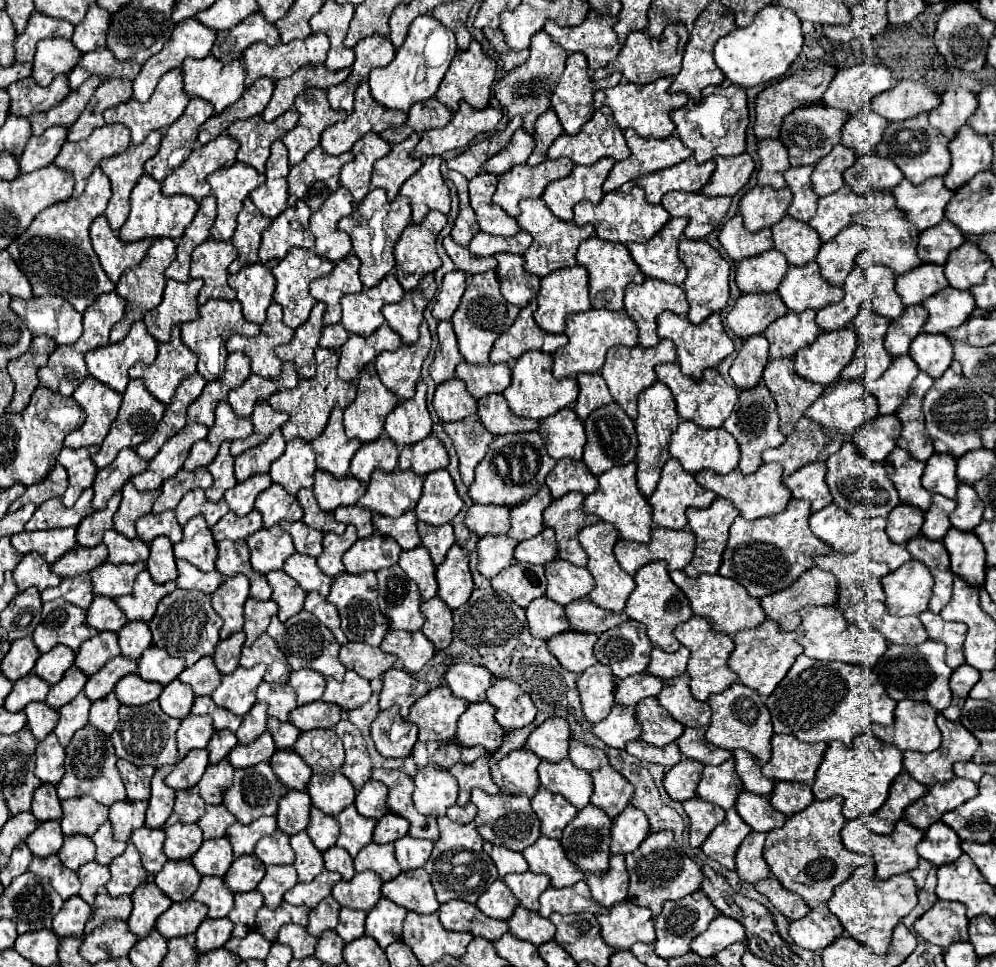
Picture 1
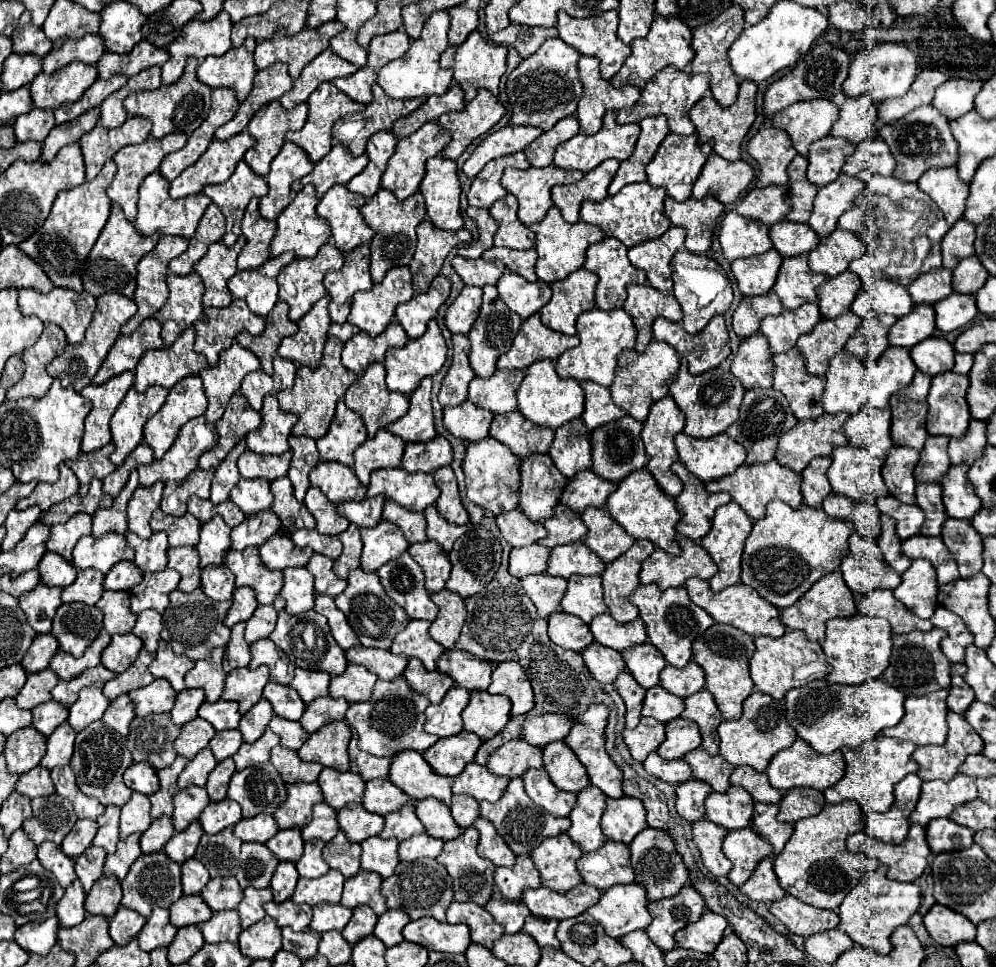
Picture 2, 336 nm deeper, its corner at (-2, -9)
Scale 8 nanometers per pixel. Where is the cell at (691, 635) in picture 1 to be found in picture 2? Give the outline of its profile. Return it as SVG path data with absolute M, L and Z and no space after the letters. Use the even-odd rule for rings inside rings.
M714 623L710 629L706 629L692 645L694 649L694 661L706 671L706 689L714 695L716 705L722 713L724 721L738 719L742 715L742 703L752 693L754 683L748 673L748 661L754 655L754 637L748 633L734 629L730 625Z

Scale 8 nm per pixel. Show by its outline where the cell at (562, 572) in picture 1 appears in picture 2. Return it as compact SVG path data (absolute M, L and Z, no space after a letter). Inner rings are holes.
M574 575L568 579L568 589L562 597L562 611L582 617L586 623L590 623L596 615L602 615L608 611L604 597L602 597L602 583L600 577L582 577Z

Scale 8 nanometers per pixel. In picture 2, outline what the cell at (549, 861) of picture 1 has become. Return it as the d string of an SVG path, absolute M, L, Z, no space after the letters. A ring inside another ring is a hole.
M566 833L546 837L532 853L530 859L534 861L542 887L554 891L568 891L574 885L582 883L582 875L576 869L576 861L582 857L578 843L574 843Z

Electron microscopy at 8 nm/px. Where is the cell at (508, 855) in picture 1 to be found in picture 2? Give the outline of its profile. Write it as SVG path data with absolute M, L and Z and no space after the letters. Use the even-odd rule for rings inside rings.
M478 817L474 821L474 827L480 833L480 843L478 843L480 857L490 859L498 867L512 867L516 861L516 855L510 851L510 847L504 843L504 839L496 833L494 825L488 819Z

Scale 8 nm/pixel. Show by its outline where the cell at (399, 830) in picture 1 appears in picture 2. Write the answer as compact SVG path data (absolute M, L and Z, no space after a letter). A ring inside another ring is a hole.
M402 805L400 811L388 813L386 817L386 825L380 833L380 837L388 839L388 837L396 837L398 841L404 841L408 837L412 837L414 833L422 833L422 821L416 817L414 805Z

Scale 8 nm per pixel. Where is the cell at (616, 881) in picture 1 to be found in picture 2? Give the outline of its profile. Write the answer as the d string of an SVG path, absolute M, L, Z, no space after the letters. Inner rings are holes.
M606 841L598 851L580 857L578 871L582 873L584 883L594 885L600 891L610 889L616 883L632 883L634 871L630 865L630 847L618 841Z

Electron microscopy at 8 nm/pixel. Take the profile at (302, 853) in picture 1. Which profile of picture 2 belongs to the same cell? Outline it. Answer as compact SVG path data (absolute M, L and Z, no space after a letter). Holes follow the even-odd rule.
M312 839L312 841L306 841L306 843L304 843L304 853L302 853L302 857L298 859L298 863L296 863L300 877L314 879L314 877L322 877L324 873L330 871L330 867L328 867L326 861L322 859L322 849L324 849L324 845L326 845L326 843L320 841L320 839Z

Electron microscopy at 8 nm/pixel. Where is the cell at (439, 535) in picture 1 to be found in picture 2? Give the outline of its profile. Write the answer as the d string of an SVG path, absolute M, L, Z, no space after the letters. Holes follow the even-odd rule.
M436 505L426 507L424 517L428 521L428 527L426 527L428 539L438 541L444 547L444 551L450 551L452 545L454 545L454 541L468 531L466 525L454 525L454 523L448 523L446 519L442 519L442 515L436 509Z

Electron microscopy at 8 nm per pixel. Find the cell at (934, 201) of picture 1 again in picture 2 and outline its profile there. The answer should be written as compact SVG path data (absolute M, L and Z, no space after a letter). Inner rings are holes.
M956 167L930 169L918 179L918 187L932 197L932 201L944 211L948 225L954 225L964 215L968 185L958 179Z

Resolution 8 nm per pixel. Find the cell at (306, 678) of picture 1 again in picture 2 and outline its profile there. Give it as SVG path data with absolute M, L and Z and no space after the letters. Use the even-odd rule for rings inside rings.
M296 669L290 687L294 687L300 693L302 701L308 705L318 697L328 695L328 683L330 683L330 673L326 673L326 671Z

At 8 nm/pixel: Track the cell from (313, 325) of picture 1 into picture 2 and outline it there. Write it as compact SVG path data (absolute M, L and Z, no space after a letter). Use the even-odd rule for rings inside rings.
M324 295L320 301L312 305L312 309L298 321L298 333L282 339L278 347L280 357L306 365L310 369L320 365L324 343L332 323L328 315L328 303L330 295Z

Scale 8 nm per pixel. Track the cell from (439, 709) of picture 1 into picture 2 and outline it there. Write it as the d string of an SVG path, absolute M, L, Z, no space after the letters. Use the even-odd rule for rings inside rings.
M452 687L438 705L428 705L424 729L438 737L450 737L460 733L464 729L460 715L468 703L470 691L466 691L464 687Z

